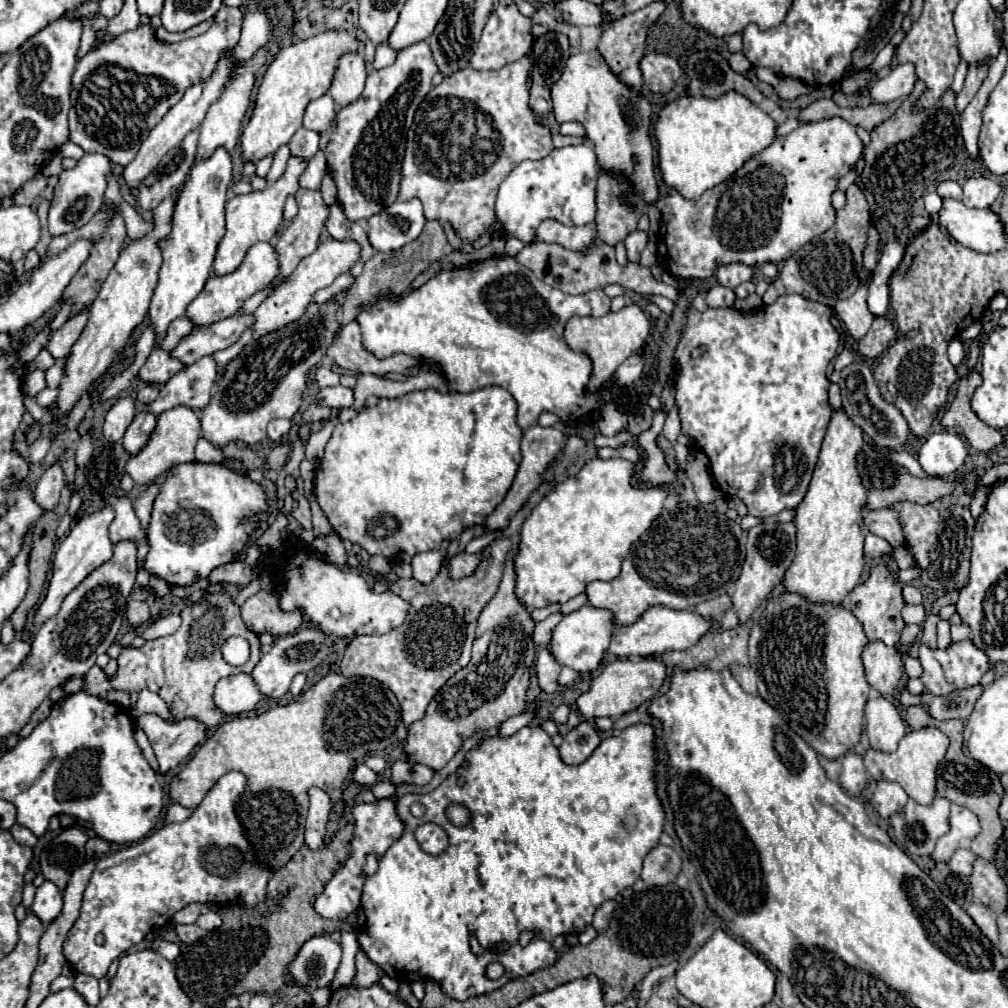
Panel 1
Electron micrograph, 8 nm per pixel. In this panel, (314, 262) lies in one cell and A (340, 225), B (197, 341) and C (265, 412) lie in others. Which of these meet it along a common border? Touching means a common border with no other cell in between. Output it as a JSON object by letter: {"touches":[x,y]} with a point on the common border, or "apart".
{"A":{"touches":[336,238]},"B":{"touches":[255,322]},"C":{"touches":[285,325]}}

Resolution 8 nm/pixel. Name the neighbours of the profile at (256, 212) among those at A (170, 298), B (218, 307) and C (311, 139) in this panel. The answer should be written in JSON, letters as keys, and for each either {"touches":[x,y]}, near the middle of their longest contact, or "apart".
{"A":{"touches":[223,235]},"B":{"touches":[243,261]},"C":{"touches":[299,158]}}

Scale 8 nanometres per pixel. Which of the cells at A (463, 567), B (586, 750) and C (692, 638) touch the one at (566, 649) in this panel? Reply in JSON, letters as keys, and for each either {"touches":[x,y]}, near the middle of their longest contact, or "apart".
{"A":"apart","B":"apart","C":{"touches":[612,639]}}

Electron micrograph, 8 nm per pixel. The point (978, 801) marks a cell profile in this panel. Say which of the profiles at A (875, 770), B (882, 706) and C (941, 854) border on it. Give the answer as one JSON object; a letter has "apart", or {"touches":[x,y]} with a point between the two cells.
{"A":{"touches":[945,753]},"B":{"touches":[904,720]},"C":{"touches":[975,816]}}

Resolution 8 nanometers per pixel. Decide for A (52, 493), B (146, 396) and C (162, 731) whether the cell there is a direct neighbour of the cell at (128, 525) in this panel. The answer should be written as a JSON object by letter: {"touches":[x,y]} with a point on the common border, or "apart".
{"A":"apart","B":"apart","C":"apart"}

